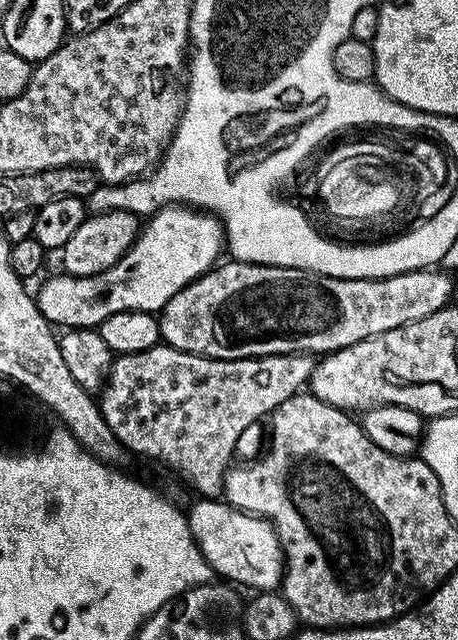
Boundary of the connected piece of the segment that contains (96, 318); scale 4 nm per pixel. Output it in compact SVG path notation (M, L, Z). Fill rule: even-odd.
M175 204L149 215L148 221L150 223L147 226L145 223L141 227L137 240L130 245L130 251L119 262L112 264L112 268L87 278L73 278L68 273L58 272L55 278L48 279L39 290L36 290L36 301L42 315L58 328L97 328L104 319L116 312L125 310L161 312L168 304L168 300L176 296L176 292L180 292L190 282L202 277L219 261L218 253L221 250L223 253L222 224L209 212Z

